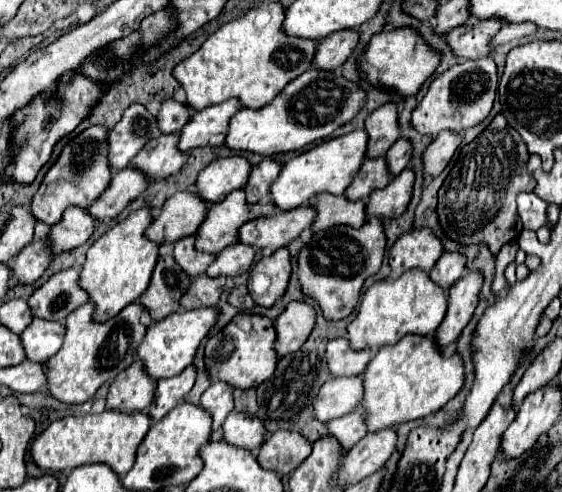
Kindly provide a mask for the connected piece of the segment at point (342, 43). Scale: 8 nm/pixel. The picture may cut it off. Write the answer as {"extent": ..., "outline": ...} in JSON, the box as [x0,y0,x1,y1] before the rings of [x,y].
{"extent":[312,29,358,71],"outline":[[[344,29],[344,33],[332,33],[332,37],[324,37],[324,41],[316,43],[312,67],[320,71],[334,71],[350,57],[356,45],[358,45],[356,31]]]}

